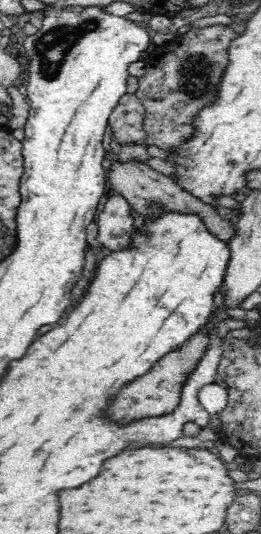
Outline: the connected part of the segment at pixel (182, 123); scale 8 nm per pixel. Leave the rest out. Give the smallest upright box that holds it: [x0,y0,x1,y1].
[134,24,239,152]

